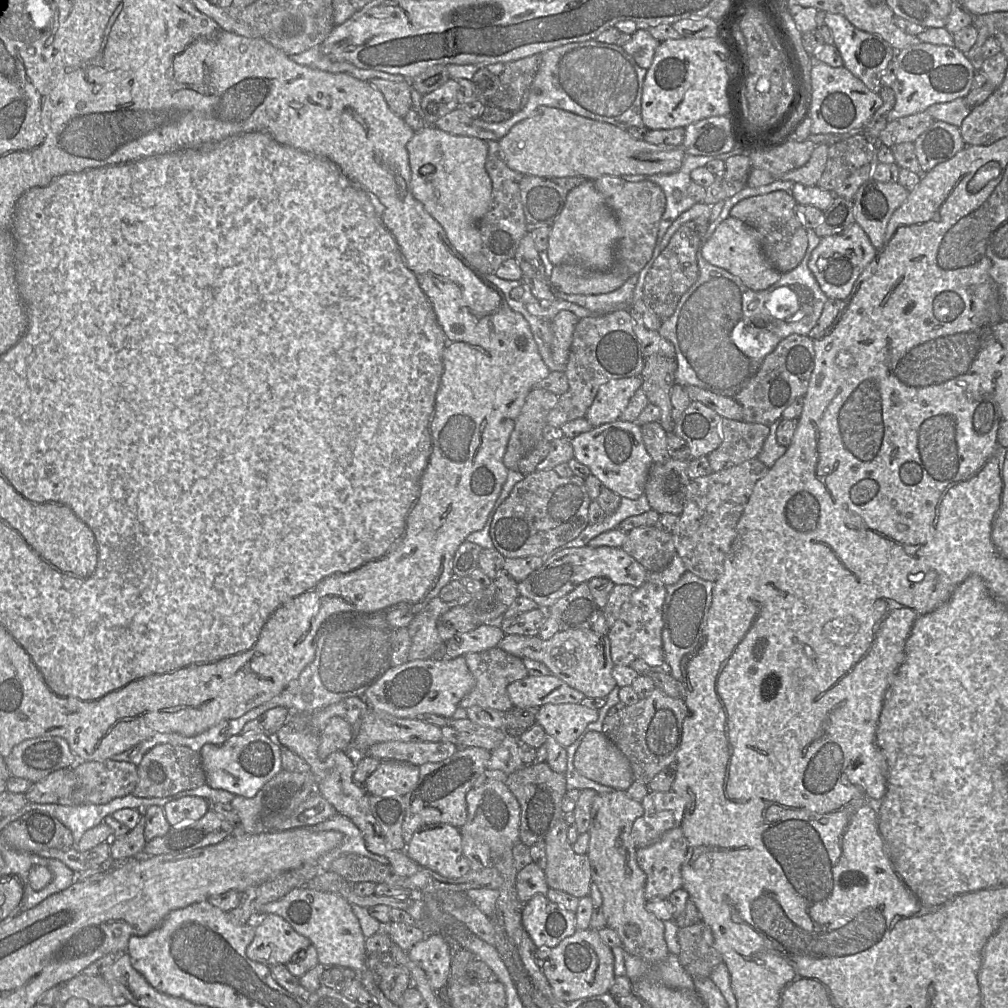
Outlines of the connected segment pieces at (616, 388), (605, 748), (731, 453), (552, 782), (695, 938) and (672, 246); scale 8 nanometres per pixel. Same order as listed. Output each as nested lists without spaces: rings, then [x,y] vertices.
[[[641,376],[610,380],[601,385],[585,418],[592,427],[618,420],[631,397],[641,386]]]
[[[588,732],[574,755],[579,774],[615,790],[626,791],[634,781],[629,760],[602,732]]]
[[[722,418],[722,443],[707,456],[712,470],[725,470],[756,458],[769,431],[770,427],[765,424]]]
[[[547,762],[523,765],[509,774],[505,784],[520,804],[519,842],[527,847],[542,842],[554,825],[563,818],[562,799],[567,792],[564,773],[553,771]]]
[[[703,921],[680,928],[678,941],[680,963],[692,978],[710,978],[715,967],[723,962],[712,929]]]
[[[696,218],[684,223],[672,236],[647,273],[643,287],[643,301],[662,321],[673,315],[681,297],[699,276],[696,252],[709,226],[709,219]]]

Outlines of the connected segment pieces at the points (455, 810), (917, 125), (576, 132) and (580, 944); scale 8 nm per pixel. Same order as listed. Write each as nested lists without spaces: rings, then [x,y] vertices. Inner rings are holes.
[[[459,747],[458,750],[441,762],[425,763],[419,766],[419,780],[416,786],[404,795],[405,817],[402,823],[402,837],[406,844],[412,839],[413,833],[421,826],[433,823],[448,823],[461,828],[467,821],[466,795],[473,788],[477,778],[486,770],[491,751],[475,747]]]
[[[923,111],[889,121],[881,132],[880,144],[892,147],[903,142],[914,142],[934,120],[927,111]]]
[[[540,106],[534,114],[518,123],[499,139],[501,156],[506,165],[523,175],[540,177],[583,177],[595,180],[601,176],[653,175],[677,172],[686,152],[682,145],[655,145],[634,139],[627,130],[612,124],[596,121],[575,113]]]
[[[593,929],[576,932],[554,948],[539,948],[536,959],[548,980],[553,995],[560,1001],[570,1003],[579,999],[609,993],[616,978],[614,956],[610,947],[600,939]]]

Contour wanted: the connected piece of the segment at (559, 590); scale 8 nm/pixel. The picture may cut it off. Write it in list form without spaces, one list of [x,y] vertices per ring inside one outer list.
[[[586,545],[583,547],[565,549],[551,558],[545,559],[540,568],[518,583],[517,588],[521,596],[535,601],[539,606],[538,608],[548,609],[560,598],[575,589],[579,584],[588,582],[592,578],[605,577],[610,579],[615,585],[628,584],[635,588],[640,588],[646,582],[647,573],[646,569],[621,547],[600,546],[594,548]]]

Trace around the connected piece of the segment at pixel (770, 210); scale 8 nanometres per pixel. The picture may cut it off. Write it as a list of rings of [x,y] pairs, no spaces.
[[[777,190],[745,198],[730,210],[730,216],[740,219],[759,232],[761,246],[768,262],[780,273],[797,267],[808,248],[807,229],[800,222],[797,204],[791,192]]]

